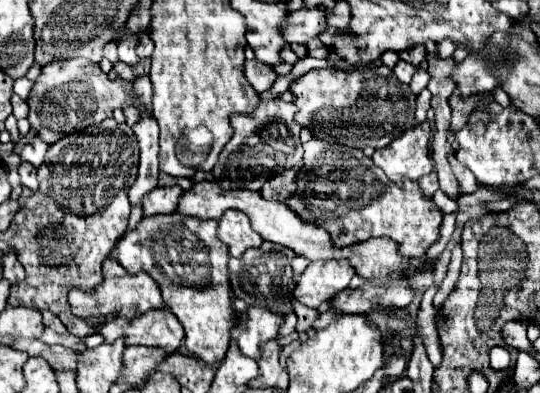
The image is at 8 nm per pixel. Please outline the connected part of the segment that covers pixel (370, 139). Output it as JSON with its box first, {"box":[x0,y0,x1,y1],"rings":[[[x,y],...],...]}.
{"box":[291,64,417,150],"rings":[[[385,64],[377,66],[377,70],[363,72],[309,70],[291,84],[291,92],[295,94],[295,104],[299,108],[299,112],[295,114],[299,126],[307,128],[313,134],[313,138],[325,142],[343,142],[351,148],[371,146],[377,150],[399,138],[403,130],[415,126],[417,96],[411,92],[407,84],[401,84],[395,78],[393,70],[387,68]]]}

